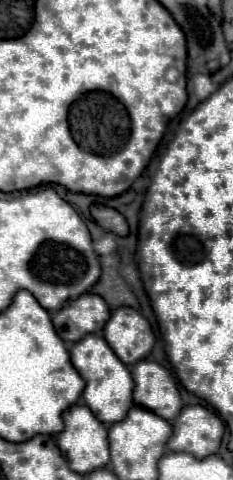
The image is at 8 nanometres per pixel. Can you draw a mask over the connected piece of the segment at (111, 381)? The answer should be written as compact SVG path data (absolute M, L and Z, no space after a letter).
M90 335L78 341L72 351L72 365L80 373L80 377L86 381L86 389L82 393L86 405L92 409L92 413L102 421L102 423L116 423L126 417L128 409L132 407L132 391L134 391L134 381L126 365L118 361L116 353L110 349L106 339L102 335Z

